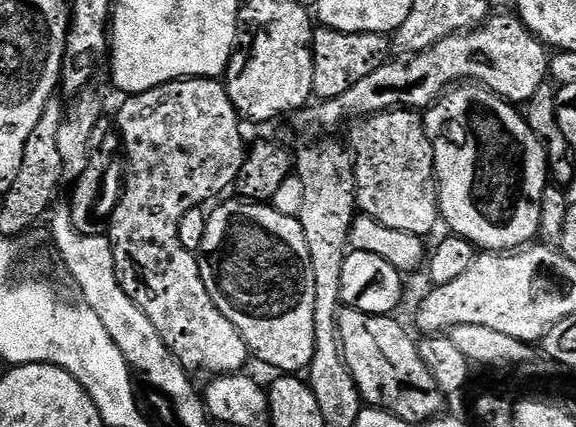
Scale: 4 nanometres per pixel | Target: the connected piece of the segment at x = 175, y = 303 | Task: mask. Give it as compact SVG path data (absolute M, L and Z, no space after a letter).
M218 78L175 79L124 100L119 107L119 135L127 150L127 180L123 183L123 196L111 215L109 230L117 281L129 301L149 317L169 353L177 357L188 373L208 371L206 374L214 377L242 372L249 360L245 341L233 321L213 305L213 297L209 297L205 281L201 281L196 252L187 251L179 236L181 217L185 217L189 209L203 207L206 199L221 194L239 178L248 153L248 148L243 147L240 117L233 101L229 101L226 86Z

